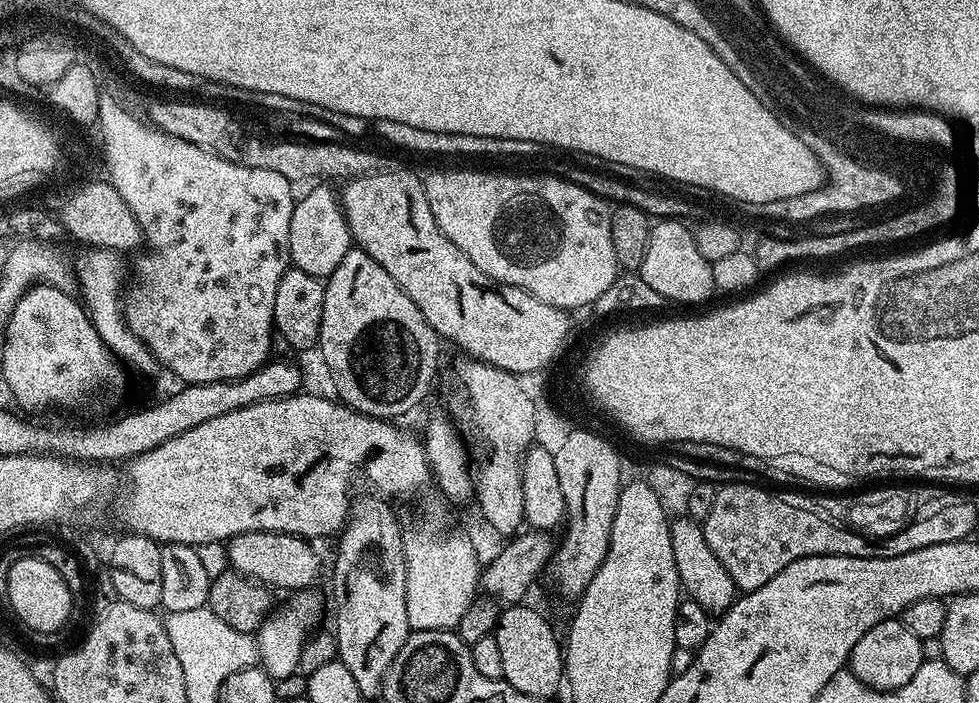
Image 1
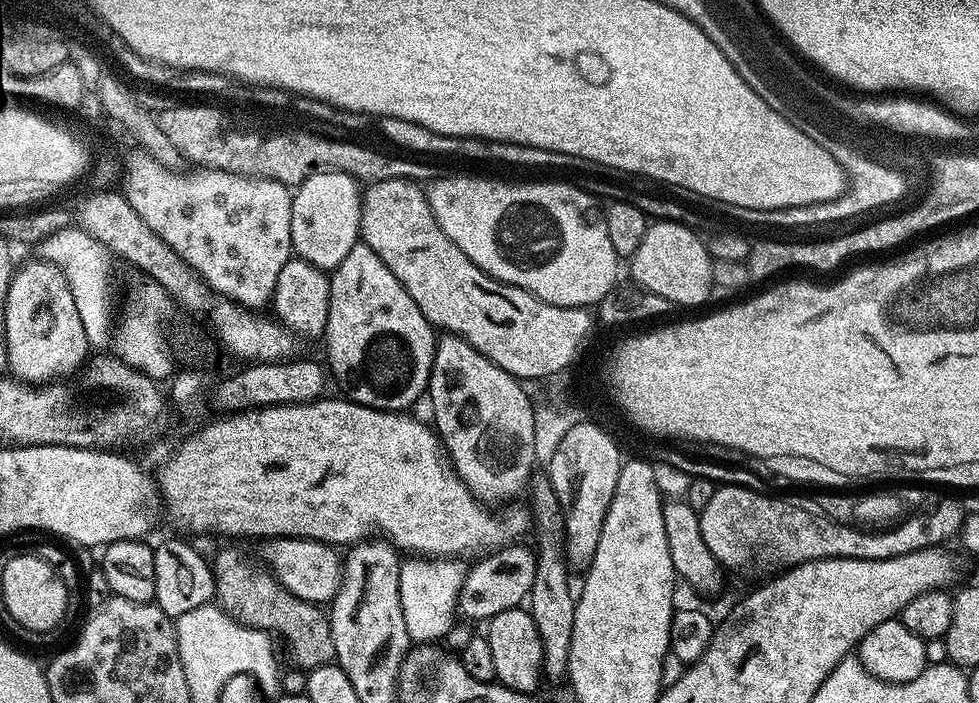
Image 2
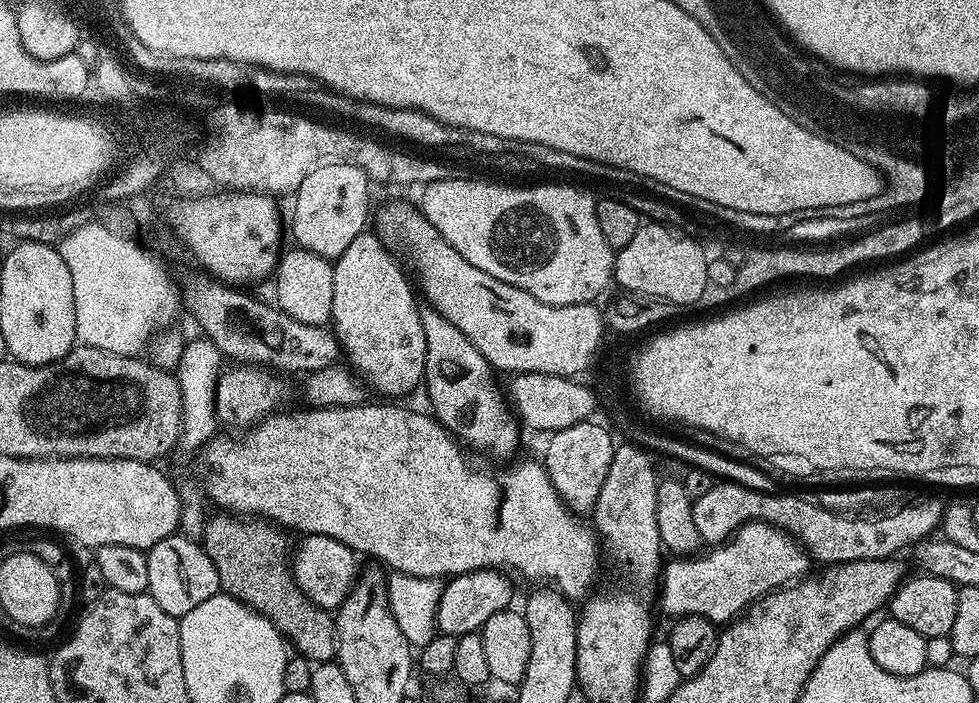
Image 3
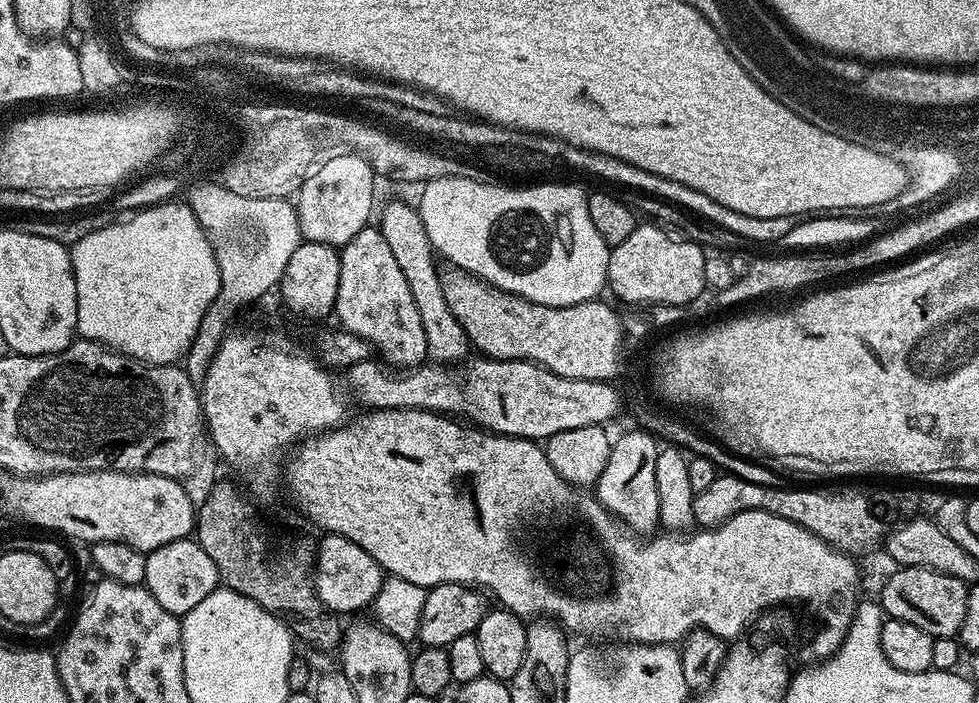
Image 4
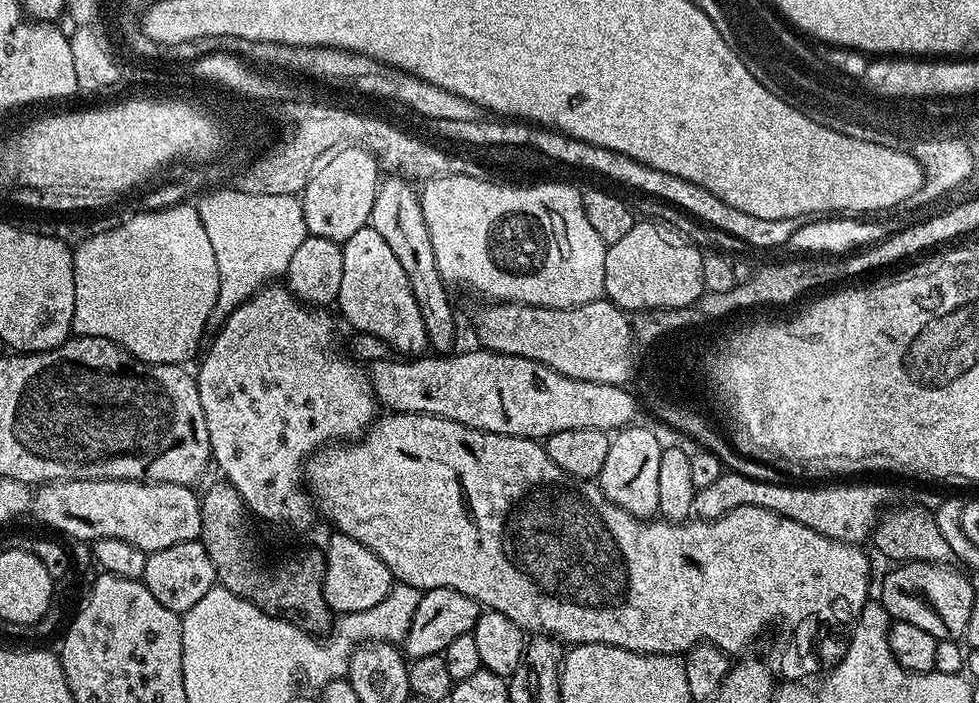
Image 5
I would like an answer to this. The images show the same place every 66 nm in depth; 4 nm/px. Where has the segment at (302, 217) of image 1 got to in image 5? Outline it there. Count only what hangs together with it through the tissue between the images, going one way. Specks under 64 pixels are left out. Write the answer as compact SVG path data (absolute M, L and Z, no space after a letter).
M359 146L342 150L342 154L337 154L319 174L314 174L304 188L300 205L308 235L343 242L350 238L350 234L358 234L358 230L370 221L381 180L382 169L372 153Z

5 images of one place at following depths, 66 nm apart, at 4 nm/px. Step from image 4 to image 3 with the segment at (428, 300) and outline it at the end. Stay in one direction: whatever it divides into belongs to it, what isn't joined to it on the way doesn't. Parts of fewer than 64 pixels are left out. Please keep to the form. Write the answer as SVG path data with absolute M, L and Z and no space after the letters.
M421 305L419 317L426 339L426 366L422 382L433 416L469 449L512 455L518 446L520 424L494 380L496 374L492 365L478 353L478 348L462 330L438 314L431 305Z

